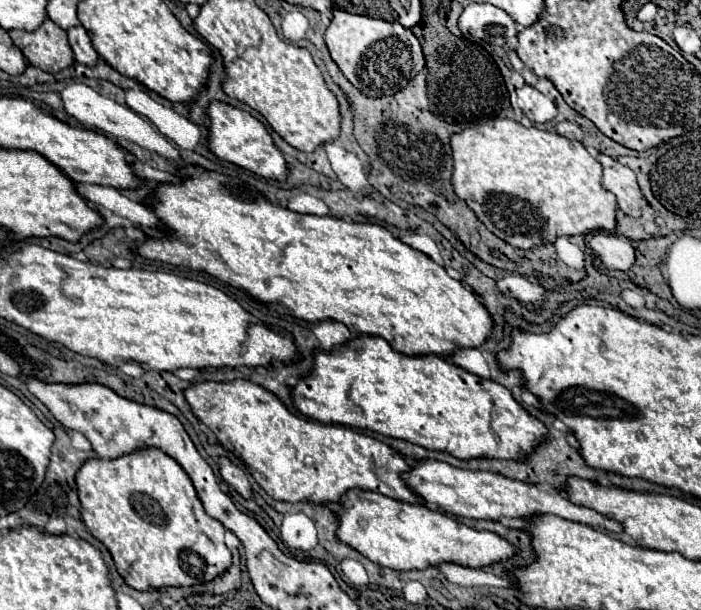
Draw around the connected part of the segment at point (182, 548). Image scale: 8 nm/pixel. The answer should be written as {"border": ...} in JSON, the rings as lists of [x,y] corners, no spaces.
{"border":[[[142,447],[138,451],[132,451],[132,453],[126,453],[118,459],[88,459],[76,473],[76,485],[78,485],[78,497],[80,497],[80,503],[82,503],[82,509],[80,509],[80,517],[82,517],[82,523],[86,525],[86,529],[110,551],[116,567],[118,567],[118,573],[122,575],[122,579],[134,587],[134,589],[140,589],[140,591],[148,591],[148,589],[162,589],[162,587],[188,587],[188,585],[196,585],[196,583],[204,583],[204,581],[210,581],[214,577],[218,577],[222,571],[226,571],[232,563],[232,553],[228,551],[226,543],[224,543],[224,525],[220,521],[216,521],[214,517],[210,517],[196,491],[194,491],[194,485],[190,481],[190,477],[184,473],[184,469],[170,457],[166,455],[164,451],[156,449],[156,447]]]}

